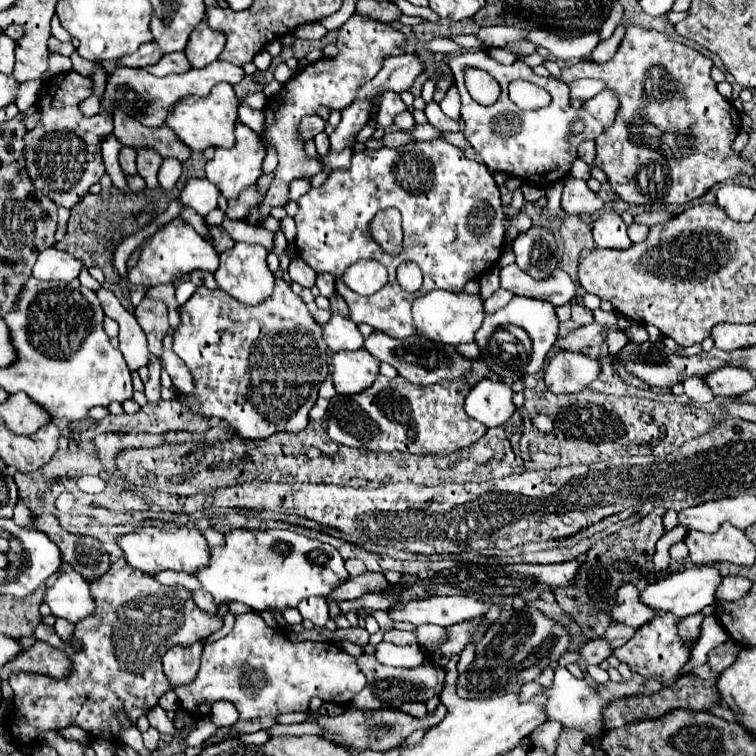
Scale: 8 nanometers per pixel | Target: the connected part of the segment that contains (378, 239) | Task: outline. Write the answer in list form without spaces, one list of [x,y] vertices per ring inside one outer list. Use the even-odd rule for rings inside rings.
[[[396,208],[380,211],[371,221],[371,237],[385,253],[399,253],[403,243],[401,213]]]

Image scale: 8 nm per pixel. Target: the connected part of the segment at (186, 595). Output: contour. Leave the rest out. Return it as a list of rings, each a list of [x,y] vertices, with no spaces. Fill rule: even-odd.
[[[117,559],[103,577],[91,581],[91,593],[97,601],[97,611],[91,621],[85,619],[77,621],[73,631],[73,637],[81,643],[79,651],[75,651],[71,643],[63,643],[53,627],[41,623],[35,629],[37,641],[45,641],[61,651],[67,651],[67,655],[73,661],[71,675],[67,679],[51,679],[47,675],[35,675],[35,673],[13,673],[9,677],[9,685],[15,697],[13,697],[13,711],[7,721],[7,731],[13,743],[27,745],[37,741],[39,733],[59,731],[67,725],[79,725],[93,737],[101,737],[111,743],[121,743],[121,739],[117,739],[121,737],[121,721],[117,713],[125,709],[129,719],[135,723],[137,717],[147,715],[147,711],[157,705],[159,697],[171,689],[161,669],[163,653],[171,649],[171,645],[193,645],[195,641],[201,641],[223,627],[221,617],[201,611],[195,605],[189,589],[179,585],[163,587],[159,581],[155,581],[153,575],[133,569],[131,565],[127,565],[125,559]]]

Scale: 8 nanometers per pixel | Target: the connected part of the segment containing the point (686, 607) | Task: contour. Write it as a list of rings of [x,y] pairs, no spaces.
[[[697,567],[697,569],[685,569],[681,573],[675,573],[667,579],[649,583],[641,589],[643,605],[653,609],[655,613],[673,613],[675,617],[687,617],[693,613],[699,613],[703,607],[711,605],[715,601],[715,589],[721,583],[721,575],[713,567]]]

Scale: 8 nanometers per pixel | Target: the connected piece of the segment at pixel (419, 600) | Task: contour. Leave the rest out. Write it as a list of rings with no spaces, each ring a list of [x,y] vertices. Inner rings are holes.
[[[411,597],[403,607],[389,607],[387,615],[395,623],[411,623],[415,627],[425,623],[449,627],[487,611],[489,605],[471,597]]]

